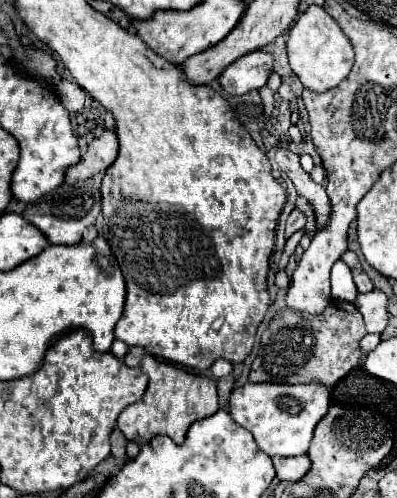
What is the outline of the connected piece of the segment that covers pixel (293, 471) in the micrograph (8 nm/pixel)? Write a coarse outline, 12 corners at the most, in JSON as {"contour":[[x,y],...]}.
{"contour":[[274,456],[276,476],[298,482],[310,468],[308,456]]}

